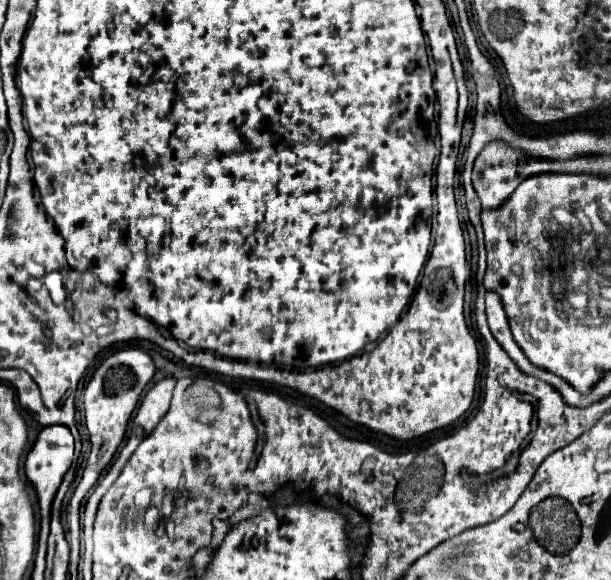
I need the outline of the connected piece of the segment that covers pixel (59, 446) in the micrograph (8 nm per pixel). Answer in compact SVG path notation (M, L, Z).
M47 426L47 428L43 428L43 430L39 432L39 436L37 436L37 440L35 440L35 444L33 444L33 448L27 452L27 458L25 458L25 476L27 476L27 480L33 484L35 494L37 494L37 502L39 502L39 536L41 536L41 538L38 539L38 546L39 540L45 540L45 545L47 543L49 536L48 530L50 530L51 502L53 502L55 492L57 492L57 488L59 488L61 480L63 480L63 474L69 470L71 462L73 462L73 436L71 436L71 432L69 432L67 426Z

